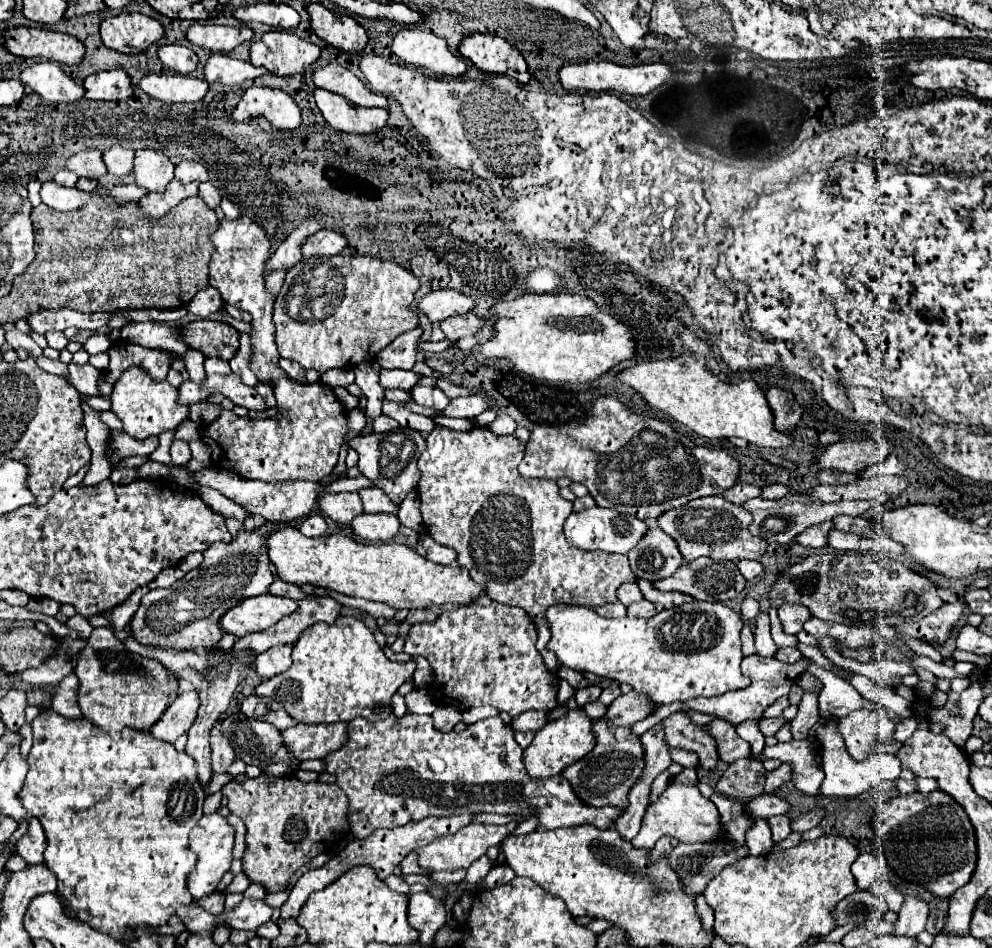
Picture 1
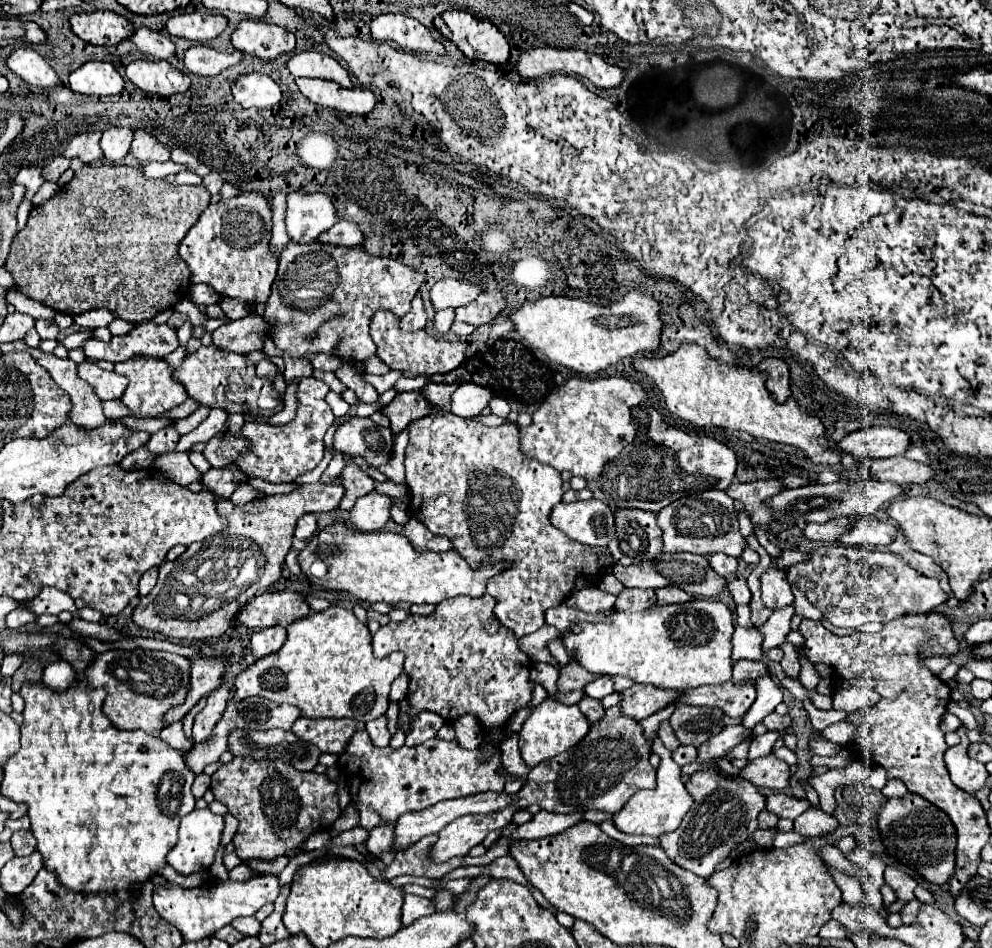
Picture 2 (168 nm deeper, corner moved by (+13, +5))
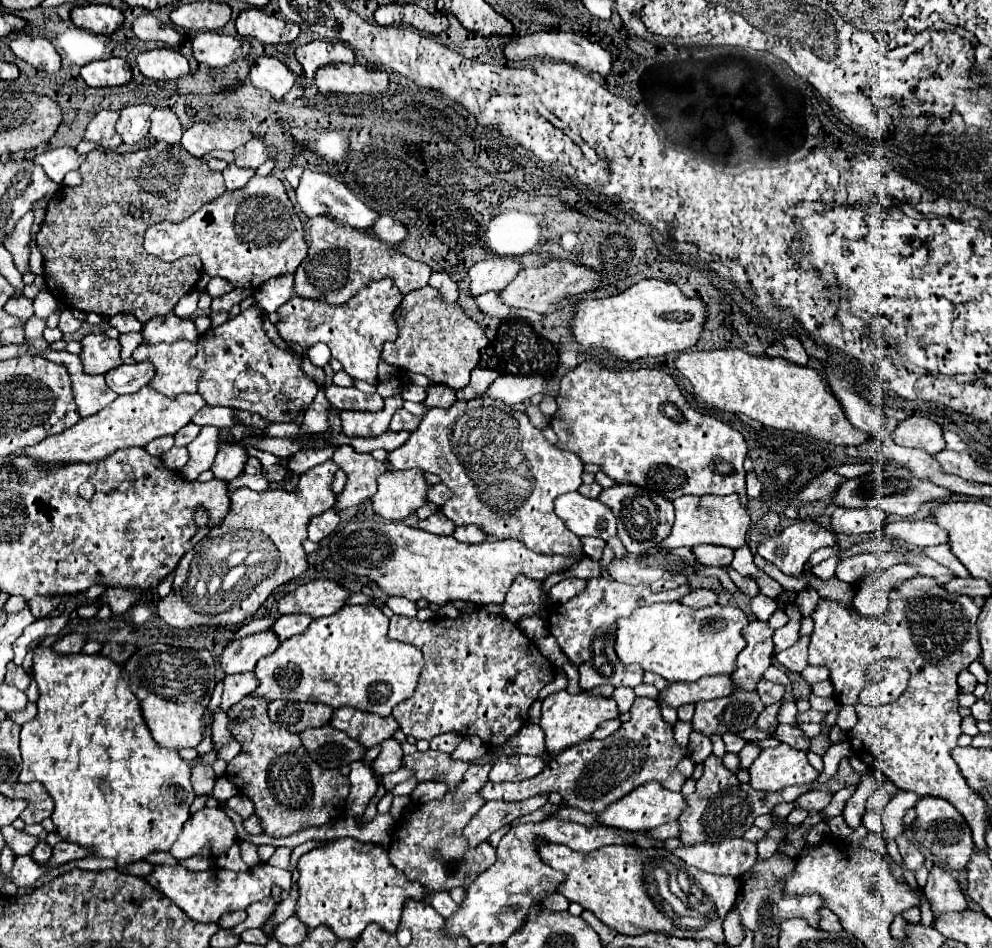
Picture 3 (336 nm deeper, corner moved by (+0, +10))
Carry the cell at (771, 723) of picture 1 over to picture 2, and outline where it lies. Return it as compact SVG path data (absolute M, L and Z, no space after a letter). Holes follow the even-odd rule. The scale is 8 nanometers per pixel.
M769 713L765 719L763 719L763 725L771 731L771 729L777 729L777 731L781 731L781 729L787 729L789 725L791 725L791 717L789 715L779 715L779 713Z

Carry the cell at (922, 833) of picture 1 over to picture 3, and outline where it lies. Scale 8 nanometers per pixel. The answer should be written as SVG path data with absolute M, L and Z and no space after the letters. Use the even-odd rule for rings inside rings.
M926 796L926 798L918 800L916 814L918 814L916 828L912 830L914 842L920 848L924 848L926 852L930 852L938 862L946 864L950 870L964 870L968 860L970 860L970 854L974 852L972 834L970 834L970 828L966 824L964 816L952 804L948 804L946 800L932 798L932 796Z

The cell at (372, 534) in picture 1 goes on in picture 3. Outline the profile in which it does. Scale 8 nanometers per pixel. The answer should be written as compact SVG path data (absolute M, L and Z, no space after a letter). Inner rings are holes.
M420 468L386 470L378 478L378 492L372 498L374 512L384 520L400 522L428 502L428 486L424 470Z

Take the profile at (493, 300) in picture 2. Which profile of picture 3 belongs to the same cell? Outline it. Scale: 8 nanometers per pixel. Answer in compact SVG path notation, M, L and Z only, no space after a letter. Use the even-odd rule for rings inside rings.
M550 260L548 264L520 270L514 282L500 292L500 298L512 308L526 308L540 314L548 314L548 312L554 312L560 306L560 302L566 300L568 296L592 292L600 284L602 284L602 278L594 268L588 268L584 264L574 264L568 260Z

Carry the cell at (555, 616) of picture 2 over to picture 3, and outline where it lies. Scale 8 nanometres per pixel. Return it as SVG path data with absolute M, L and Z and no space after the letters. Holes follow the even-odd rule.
M590 578L586 580L586 588L568 600L566 604L558 604L552 608L548 618L548 630L558 640L564 656L568 662L572 662L580 672L580 688L592 690L602 684L614 684L614 686L638 686L642 684L644 670L640 666L624 666L620 658L616 658L614 652L614 636L616 636L616 620L622 616L630 616L634 608L648 606L654 602L672 602L670 596L676 596L676 602L684 598L684 594L694 592L696 588L686 582L678 588L666 590L666 592L652 592L648 584L628 586L620 582L608 582L606 578Z

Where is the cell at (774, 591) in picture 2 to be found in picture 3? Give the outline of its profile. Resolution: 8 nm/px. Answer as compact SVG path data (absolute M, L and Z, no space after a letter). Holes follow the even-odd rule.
M796 520L778 536L770 536L758 546L758 554L784 574L798 576L812 552L836 544L836 532L818 526L814 520Z

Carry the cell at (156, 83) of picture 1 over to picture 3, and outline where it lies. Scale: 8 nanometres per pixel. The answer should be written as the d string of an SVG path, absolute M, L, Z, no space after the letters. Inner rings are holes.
M172 48L146 50L136 58L136 62L140 72L154 80L176 80L188 74L188 60Z

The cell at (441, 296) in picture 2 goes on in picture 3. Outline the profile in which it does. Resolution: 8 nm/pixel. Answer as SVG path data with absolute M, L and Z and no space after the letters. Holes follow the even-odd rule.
M490 258L474 264L470 274L470 292L472 296L480 296L488 290L504 290L518 274L520 262L516 258Z

